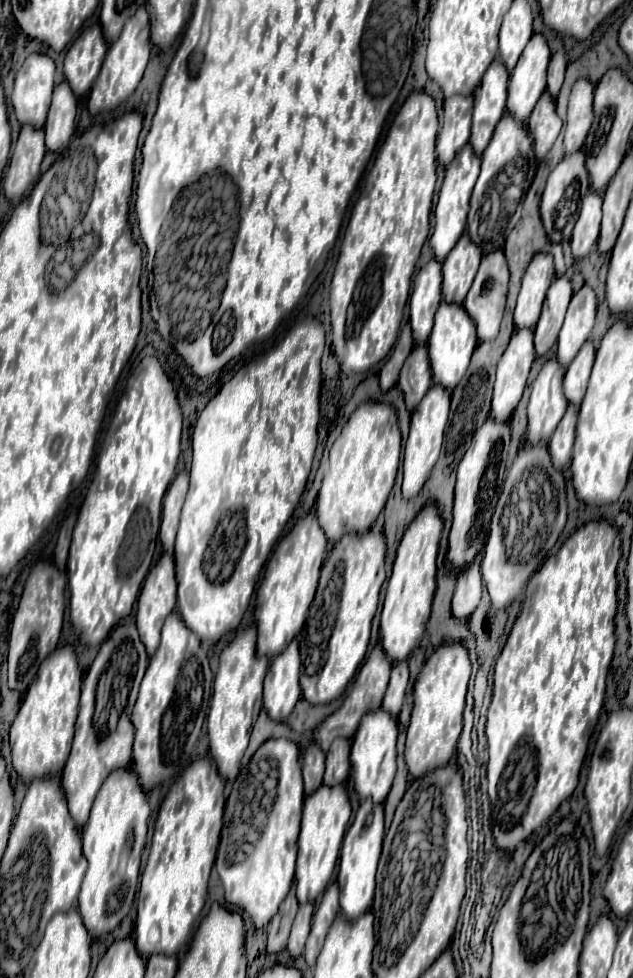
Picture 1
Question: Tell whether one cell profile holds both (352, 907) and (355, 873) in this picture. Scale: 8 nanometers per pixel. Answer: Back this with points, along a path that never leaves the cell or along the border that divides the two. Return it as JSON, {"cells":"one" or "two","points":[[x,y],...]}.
{"cells":"one","points":[[353,890]]}

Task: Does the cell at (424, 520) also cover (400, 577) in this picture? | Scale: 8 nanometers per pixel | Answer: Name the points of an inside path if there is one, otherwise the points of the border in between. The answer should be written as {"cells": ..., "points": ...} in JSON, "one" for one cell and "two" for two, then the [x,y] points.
{"cells":"one","points":[[403,571]]}

